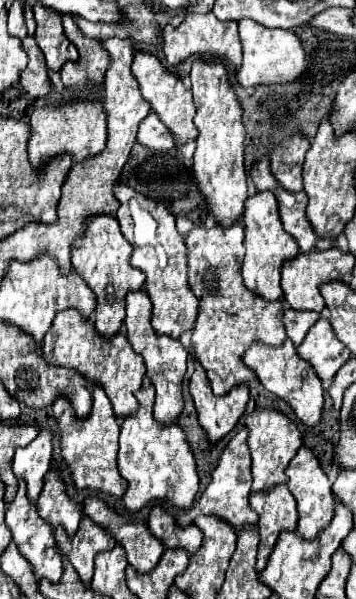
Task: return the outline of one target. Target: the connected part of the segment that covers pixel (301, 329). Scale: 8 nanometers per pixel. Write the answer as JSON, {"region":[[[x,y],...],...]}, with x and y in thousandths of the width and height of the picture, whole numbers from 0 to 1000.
{"region":[[[798,503],[795,506],[795,541],[806,548],[806,561],[823,568],[829,578],[840,578],[868,554],[868,548],[896,534],[890,521],[834,521]]]}

